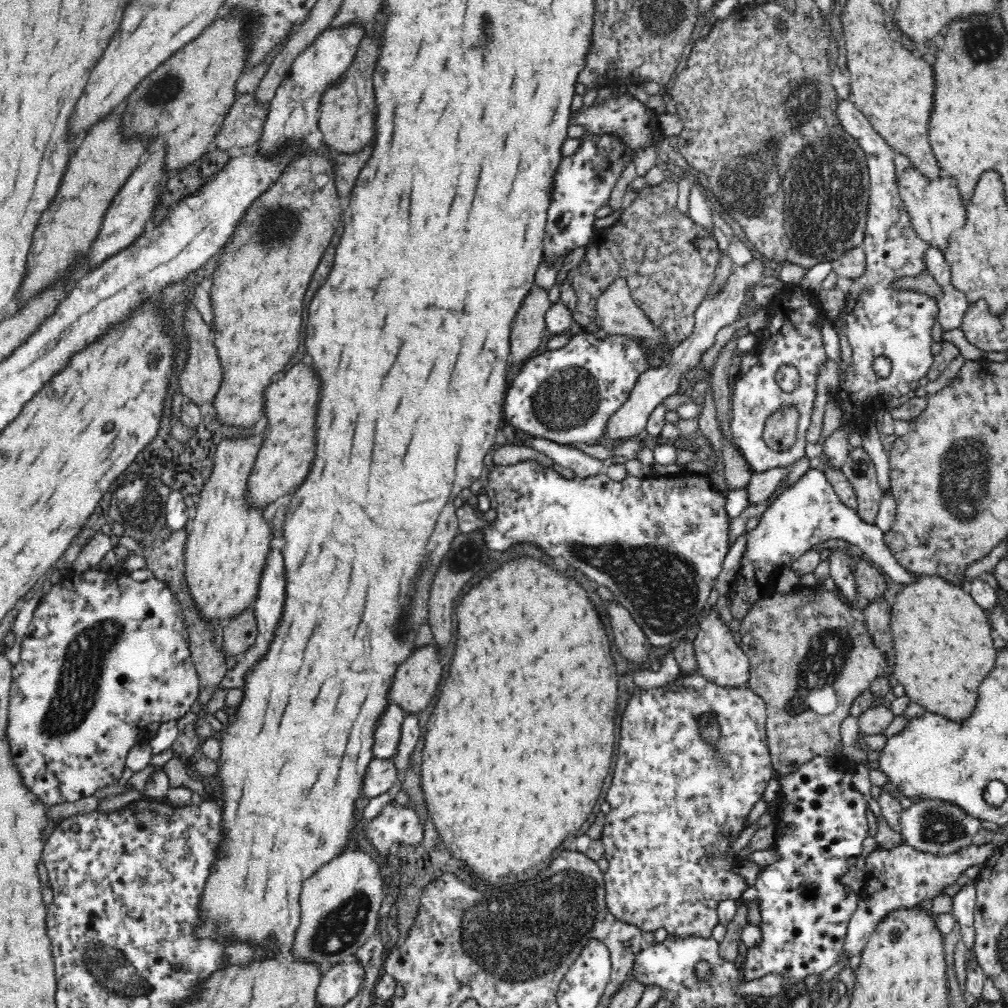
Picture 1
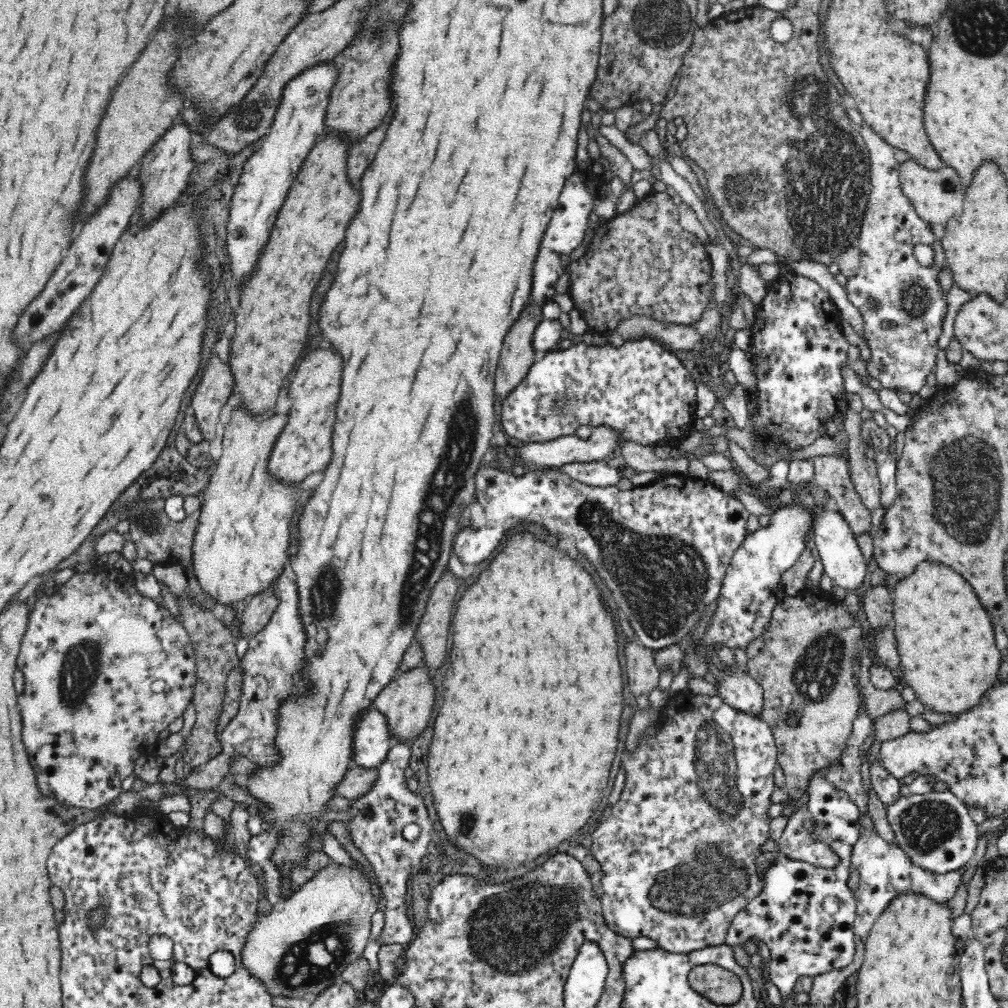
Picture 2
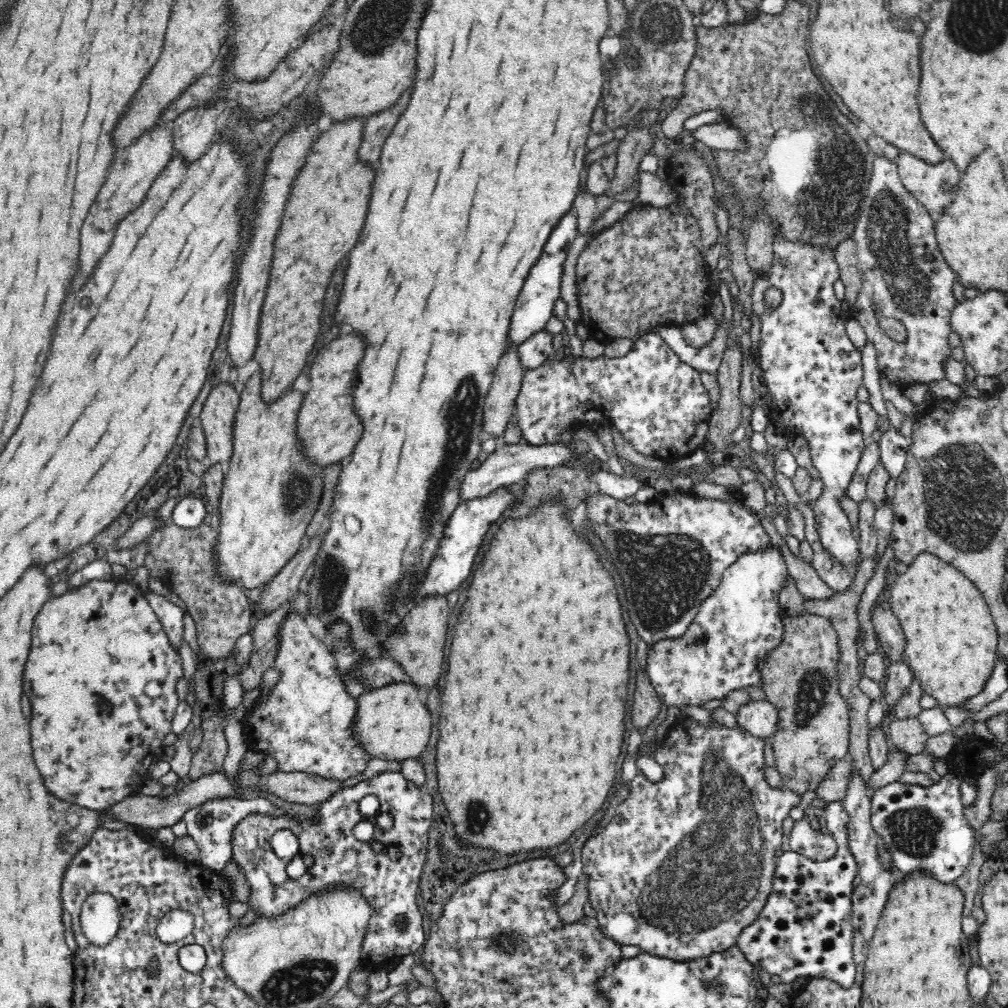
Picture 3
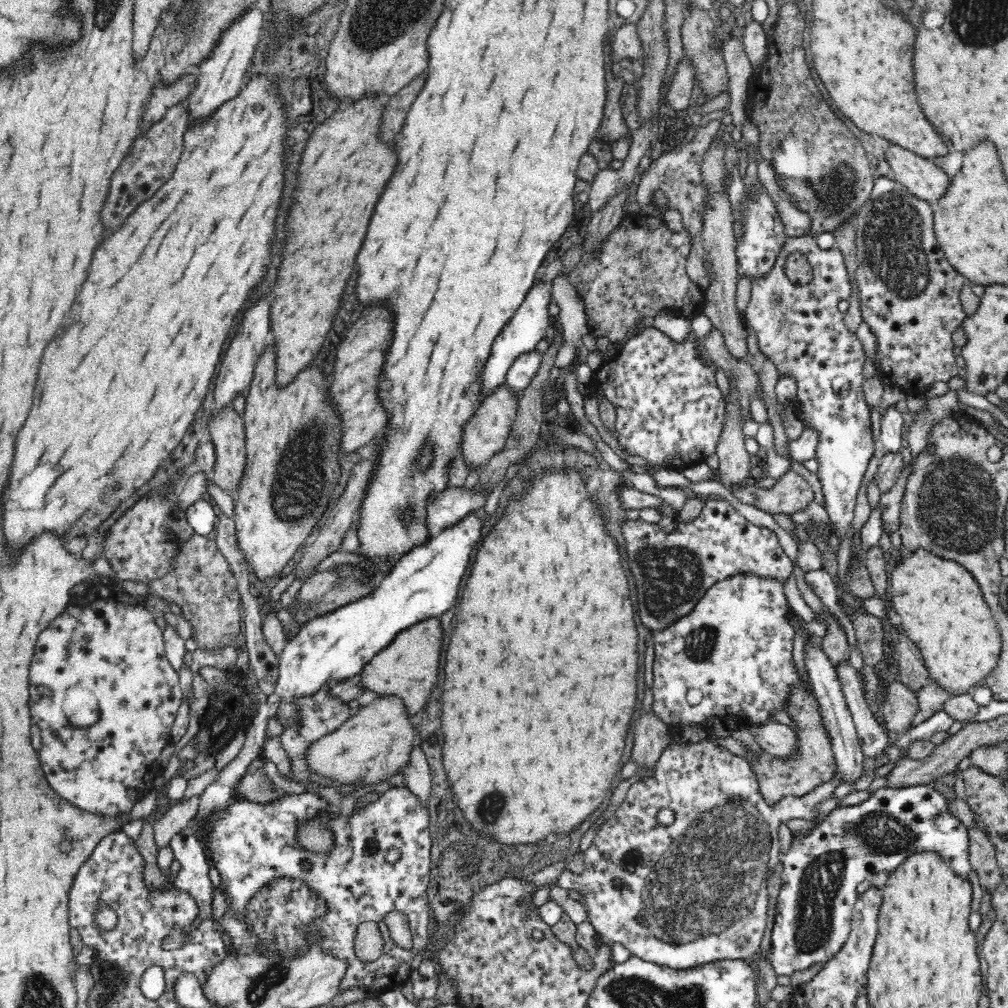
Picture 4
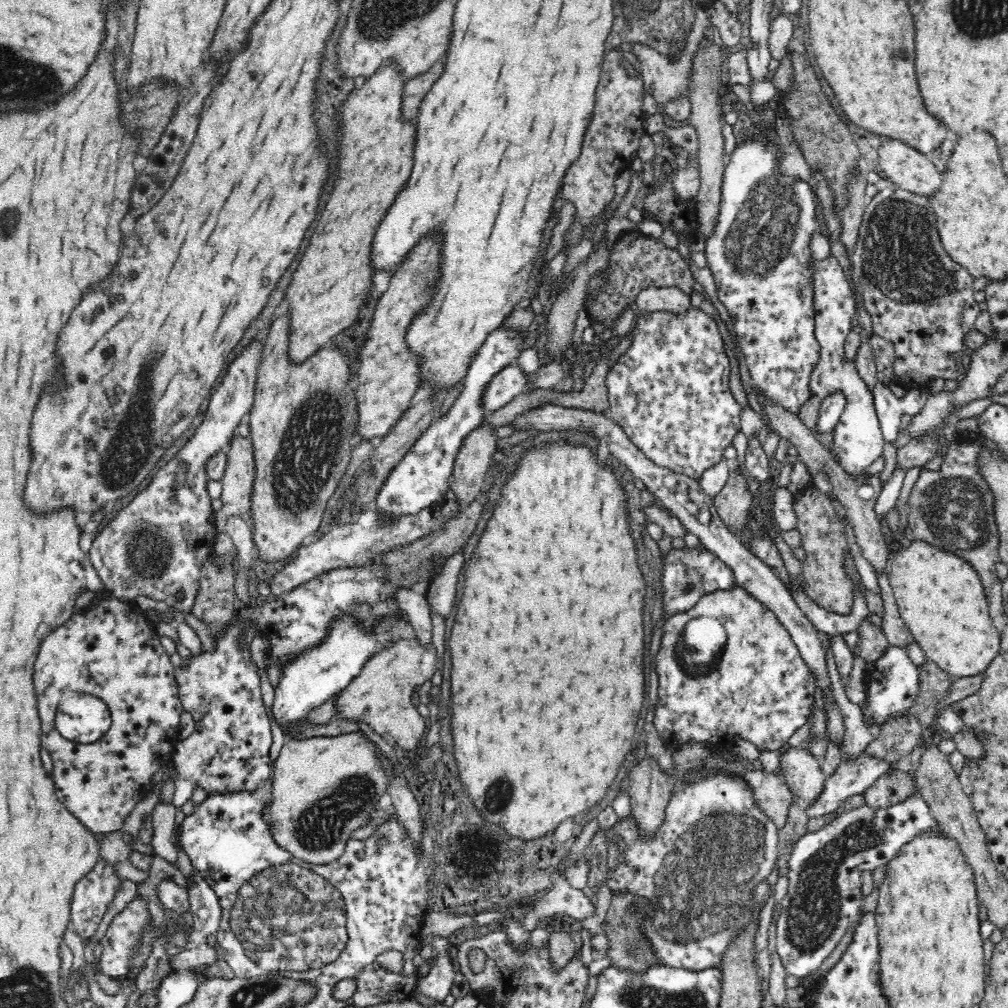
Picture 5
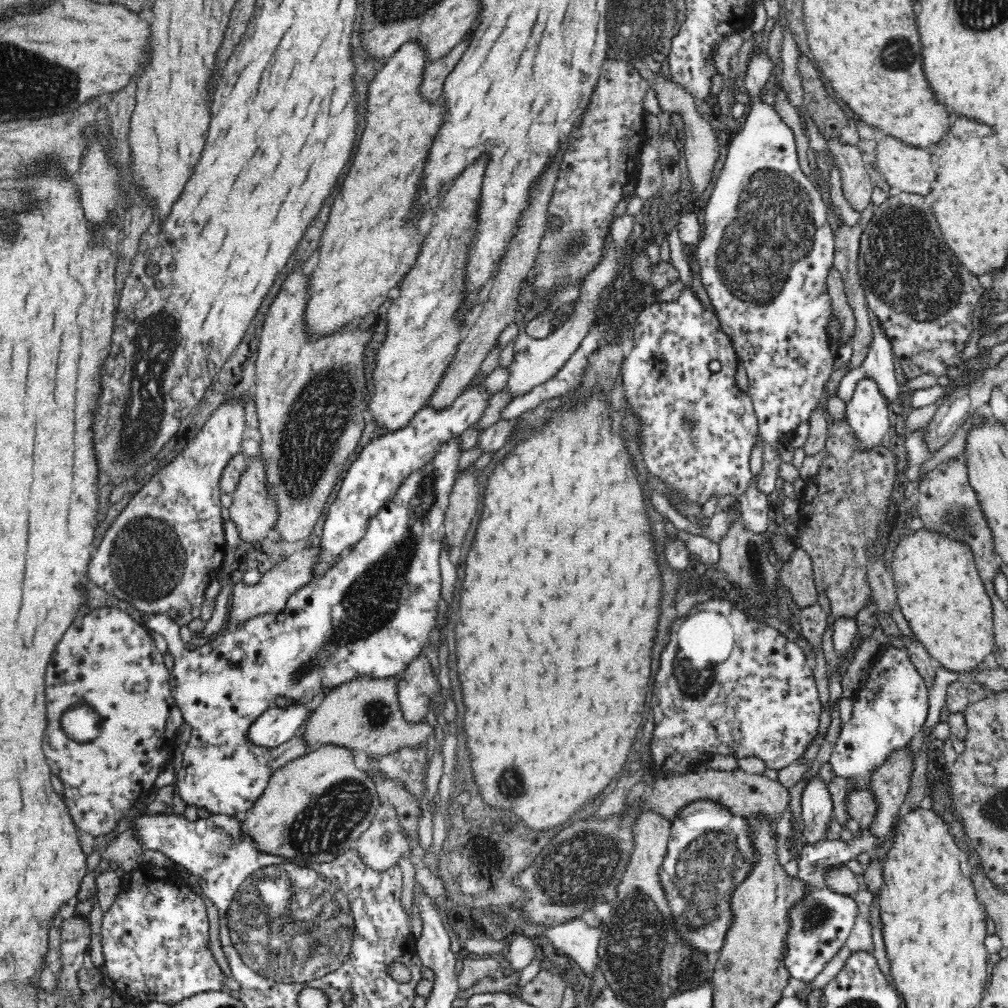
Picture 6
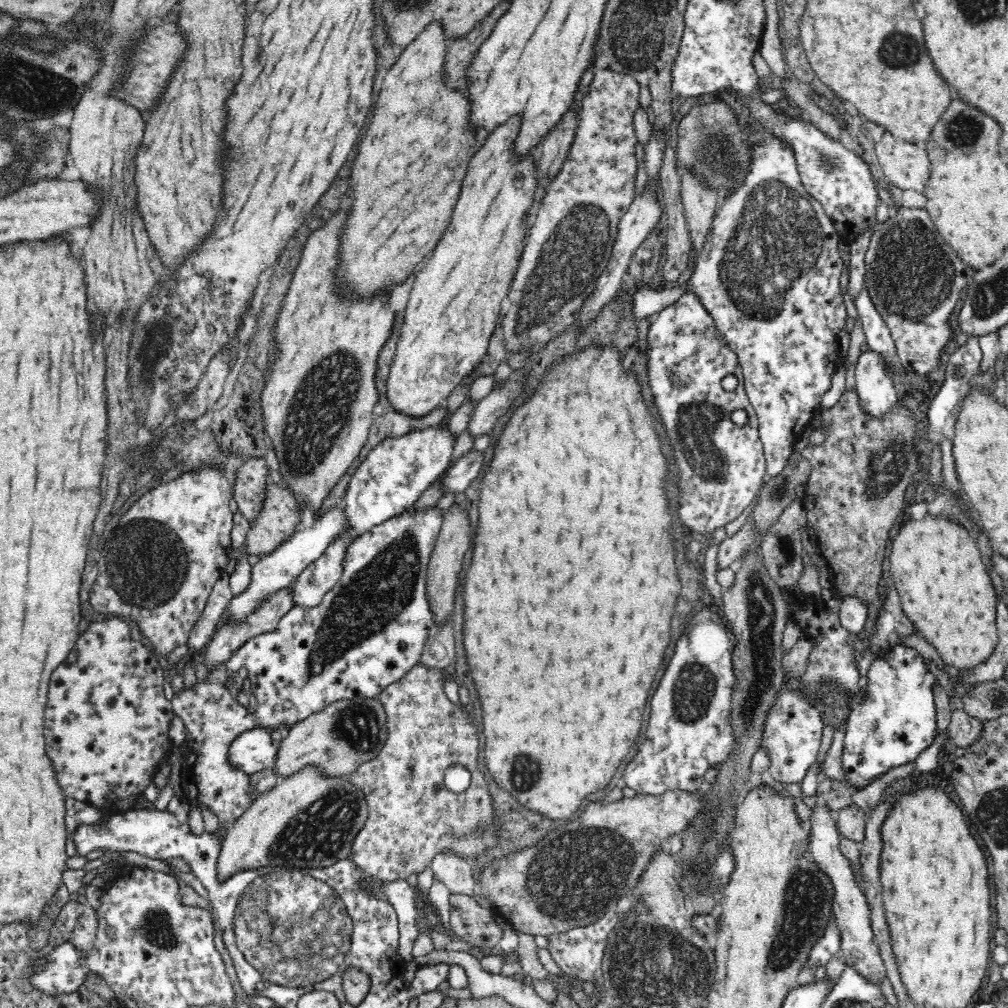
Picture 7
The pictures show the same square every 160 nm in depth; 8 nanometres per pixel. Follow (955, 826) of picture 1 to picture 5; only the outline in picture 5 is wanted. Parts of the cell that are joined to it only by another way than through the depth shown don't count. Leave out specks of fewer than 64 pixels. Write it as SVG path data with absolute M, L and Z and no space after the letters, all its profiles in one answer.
M920 793L910 795L904 802L890 808L873 810L868 806L856 808L852 812L841 813L832 822L828 822L816 832L806 833L798 839L789 856L790 872L788 888L785 898L781 902L781 911L776 924L776 948L785 968L786 974L798 978L808 978L819 969L822 962L830 957L836 945L852 922L858 920L862 901L860 891L860 872L862 870L876 870L884 866L898 854L904 844L910 842L920 832L937 832L941 830L938 822L932 817L928 803Z

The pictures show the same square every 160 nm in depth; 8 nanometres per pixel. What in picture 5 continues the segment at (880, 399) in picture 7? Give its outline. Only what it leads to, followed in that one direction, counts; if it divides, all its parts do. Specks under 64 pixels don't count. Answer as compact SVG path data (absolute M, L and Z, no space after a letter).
M834 256L826 260L814 261L814 310L816 339L820 344L821 355L818 366L810 379L810 388L814 395L825 398L828 394L841 388L845 392L847 403L834 430L834 445L830 450L836 452L839 464L852 477L863 475L864 470L877 458L883 456L886 441L875 409L873 391L856 370L854 361L843 362L843 350L846 338L854 328L856 303L852 289L842 266Z

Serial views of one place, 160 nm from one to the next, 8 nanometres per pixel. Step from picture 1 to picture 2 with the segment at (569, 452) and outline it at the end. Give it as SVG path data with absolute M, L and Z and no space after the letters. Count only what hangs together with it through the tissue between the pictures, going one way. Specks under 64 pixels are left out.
M603 460L565 464L559 470L572 479L593 487L618 486L624 477L620 469L610 467Z

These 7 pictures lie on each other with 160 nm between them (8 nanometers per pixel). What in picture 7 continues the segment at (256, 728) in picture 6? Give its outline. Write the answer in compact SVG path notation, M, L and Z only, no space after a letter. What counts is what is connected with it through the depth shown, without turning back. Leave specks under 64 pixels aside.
M266 729L243 732L229 747L228 763L232 769L251 778L257 772L272 767L278 744Z

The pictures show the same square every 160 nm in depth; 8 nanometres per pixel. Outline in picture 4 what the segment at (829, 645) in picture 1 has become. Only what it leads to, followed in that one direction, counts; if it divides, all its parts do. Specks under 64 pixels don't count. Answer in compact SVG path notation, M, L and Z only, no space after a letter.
M802 687L794 690L792 698L786 704L786 712L798 726L798 730L795 733L795 736L798 737L798 756L787 761L774 759L774 757L750 760L750 768L753 769L754 774L757 776L760 794L764 797L766 803L773 808L785 796L806 796L820 784L828 782L837 770L837 762L831 750L831 741L826 729L824 729L824 725L822 725L823 719L813 692L808 694Z

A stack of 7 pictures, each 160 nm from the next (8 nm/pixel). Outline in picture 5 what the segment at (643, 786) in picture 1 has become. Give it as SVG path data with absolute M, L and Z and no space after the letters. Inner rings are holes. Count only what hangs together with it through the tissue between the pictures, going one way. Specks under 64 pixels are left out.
M862 754L855 763L840 763L834 774L826 776L825 787L814 806L806 809L808 817L838 814L848 796L862 795L872 782L886 772L886 768L888 763L876 757L872 759L868 754ZM714 773L701 781L696 781L691 785L682 785L676 787L669 800L668 808L666 810L665 821L661 824L658 832L647 841L640 839L636 827L634 827L634 821L632 818L628 818L624 821L616 823L613 827L610 827L607 832L607 838L609 839L614 834L620 834L620 842L618 842L618 848L621 852L621 863L618 869L609 875L608 886L611 892L618 892L618 890L629 890L638 896L649 898L651 904L650 917L646 917L641 922L641 928L643 933L649 940L650 947L654 949L654 953L661 960L662 964L671 966L674 968L686 969L689 971L701 971L709 969L714 964L720 964L723 955L726 951L730 940L740 931L740 928L744 928L750 924L750 920L754 918L754 903L752 903L752 890L756 888L760 880L766 879L770 876L772 868L777 864L779 860L779 828L772 823L772 820L765 816L754 804L754 797L752 797L752 791L750 785L740 779L740 777L734 777L734 775L724 775L724 773Z

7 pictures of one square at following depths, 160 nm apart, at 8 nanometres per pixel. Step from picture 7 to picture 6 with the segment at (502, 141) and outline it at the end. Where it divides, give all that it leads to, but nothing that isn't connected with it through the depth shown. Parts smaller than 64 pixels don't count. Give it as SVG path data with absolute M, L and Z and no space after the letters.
M480 156L474 164L470 164L470 168L466 168L458 176L454 187L436 210L430 232L426 235L412 272L399 284L400 298L394 299L387 310L388 334L376 357L376 368L372 372L376 394L370 399L368 407L379 426L387 428L388 432L404 428L421 408L427 406L429 398L436 392L442 377L457 355L458 345L462 344L474 316L468 316L472 308L469 308L471 302L467 298L469 292L465 280L468 276L469 250L478 236L486 164L488 156Z

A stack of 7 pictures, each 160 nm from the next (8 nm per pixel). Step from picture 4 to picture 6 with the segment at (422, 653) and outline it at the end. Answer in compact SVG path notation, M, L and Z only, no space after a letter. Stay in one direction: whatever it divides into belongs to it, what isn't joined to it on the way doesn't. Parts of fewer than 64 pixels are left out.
M362 677L352 680L324 694L314 706L308 718L298 732L309 746L309 751L315 751L320 746L340 746L348 751L364 752L367 758L383 757L404 746L422 745L433 733L433 723L408 723L399 708L397 698L397 683L400 677L390 680L371 680Z

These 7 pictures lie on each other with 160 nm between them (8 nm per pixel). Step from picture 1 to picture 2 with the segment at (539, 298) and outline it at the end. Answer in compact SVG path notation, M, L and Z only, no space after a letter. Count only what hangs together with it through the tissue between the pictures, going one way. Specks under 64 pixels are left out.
M526 306L504 340L494 376L494 398L500 402L524 380L533 365L533 335L543 321L542 311Z

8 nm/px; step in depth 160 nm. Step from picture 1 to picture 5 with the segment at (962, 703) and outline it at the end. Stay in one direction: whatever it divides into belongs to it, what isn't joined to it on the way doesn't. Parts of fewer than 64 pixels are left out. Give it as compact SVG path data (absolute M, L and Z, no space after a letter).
M912 538L911 544L898 550L890 560L892 564L886 573L893 588L899 615L904 618L926 658L935 662L952 678L975 676L986 671L1000 650L1001 634L988 616L988 600L984 596L980 576L970 570L970 564L966 564L964 559L960 560L953 552L942 552L937 546L916 538Z

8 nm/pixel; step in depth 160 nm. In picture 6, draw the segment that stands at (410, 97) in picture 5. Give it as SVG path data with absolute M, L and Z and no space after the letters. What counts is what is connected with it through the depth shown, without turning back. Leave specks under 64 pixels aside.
M473 31L466 35L448 54L440 56L438 59L428 60L421 84L421 95L426 100L434 104L444 104L443 88L446 77L454 70L456 63L470 46L472 39Z

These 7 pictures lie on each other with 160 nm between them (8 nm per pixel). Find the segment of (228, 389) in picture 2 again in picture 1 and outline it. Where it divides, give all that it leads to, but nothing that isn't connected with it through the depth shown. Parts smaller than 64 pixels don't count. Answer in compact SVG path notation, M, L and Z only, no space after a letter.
M192 305L184 315L184 326L186 327L186 335L188 334L188 340L190 340L190 346L188 346L188 360L182 368L182 374L180 374L180 388L181 392L186 398L186 401L198 405L198 407L207 406L204 404L212 404L215 396L218 394L223 375L223 368L218 356L218 351L215 345L215 334L210 331L210 328L204 324L200 312L196 310Z

